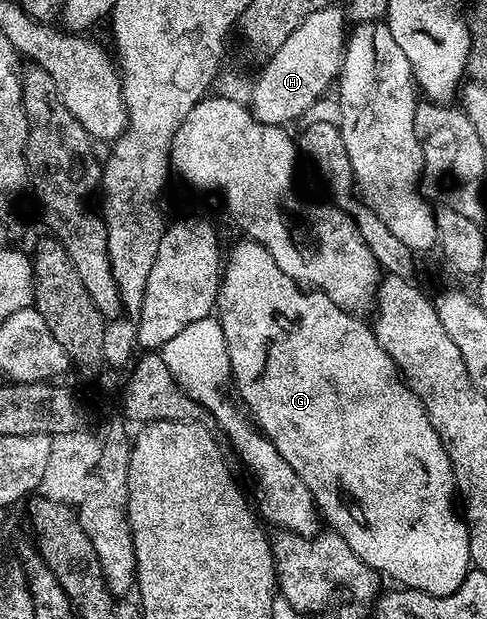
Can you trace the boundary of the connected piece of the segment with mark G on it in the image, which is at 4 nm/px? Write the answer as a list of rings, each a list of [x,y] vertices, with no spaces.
[[[241,240],[241,243],[239,243],[238,246],[230,252],[230,254],[228,251],[227,265],[224,267],[223,277],[220,279],[220,289],[215,306],[219,312],[221,309],[221,314],[219,313],[219,321],[223,328],[225,344],[229,347],[229,359],[231,360],[231,366],[233,368],[233,381],[240,401],[247,407],[248,413],[251,415],[254,423],[256,423],[259,427],[261,433],[271,440],[271,444],[275,444],[275,448],[279,452],[279,456],[283,456],[283,460],[287,460],[287,464],[291,464],[291,468],[295,468],[295,472],[299,476],[299,480],[303,480],[303,484],[307,484],[307,488],[313,497],[313,502],[317,505],[320,517],[324,519],[324,521],[325,518],[329,521],[328,529],[332,531],[332,533],[340,536],[340,538],[343,539],[343,541],[351,548],[351,552],[355,552],[355,556],[359,556],[359,560],[366,562],[371,569],[380,572],[384,575],[384,577],[386,574],[387,577],[394,578],[394,580],[397,581],[394,583],[400,584],[402,587],[411,590],[425,590],[428,594],[436,594],[438,596],[446,593],[447,586],[445,586],[445,582],[449,582],[453,578],[452,572],[445,570],[445,565],[449,562],[449,537],[452,536],[453,530],[457,530],[459,528],[461,530],[463,526],[463,522],[459,517],[458,511],[457,514],[453,511],[453,498],[455,499],[453,468],[449,462],[448,455],[441,444],[439,435],[436,434],[435,428],[432,427],[432,422],[428,418],[428,413],[426,412],[424,405],[420,399],[418,399],[416,395],[409,390],[409,386],[405,382],[404,377],[402,377],[399,373],[399,367],[393,363],[393,358],[379,344],[377,335],[371,329],[370,323],[368,326],[367,323],[360,322],[360,320],[357,319],[358,315],[356,313],[339,308],[329,297],[321,293],[320,290],[306,288],[304,285],[288,278],[288,276],[279,268],[279,264],[275,264],[275,260],[270,256],[267,250],[252,240]]]

